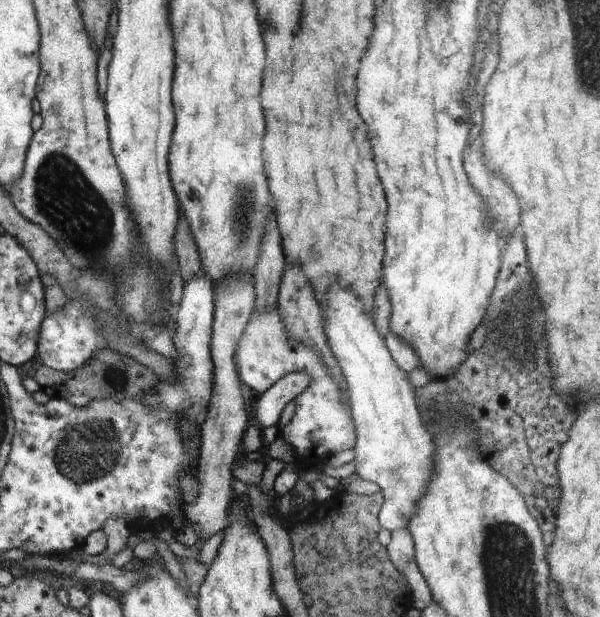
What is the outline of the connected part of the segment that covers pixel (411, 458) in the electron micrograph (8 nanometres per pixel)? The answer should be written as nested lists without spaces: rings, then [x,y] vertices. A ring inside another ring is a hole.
[[[337,290],[332,293],[329,310],[325,312],[324,330],[329,338],[333,355],[338,359],[349,388],[349,408],[355,424],[356,442],[353,448],[356,461],[356,474],[362,480],[376,482],[383,494],[379,510],[379,525],[382,529],[394,532],[406,529],[433,477],[435,442],[419,413],[415,389],[408,375],[394,362],[385,340],[377,333],[373,322],[361,309],[361,305],[350,292]]]

